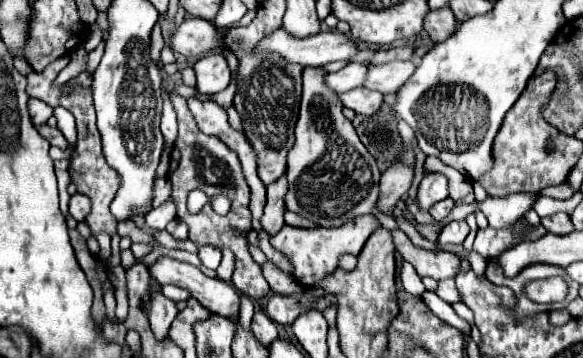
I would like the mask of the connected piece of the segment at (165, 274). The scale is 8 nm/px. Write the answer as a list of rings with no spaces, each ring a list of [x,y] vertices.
[[[159,257],[155,263],[149,265],[149,273],[159,285],[173,283],[187,289],[211,313],[223,317],[239,313],[239,293],[235,291],[235,287],[221,279],[203,275],[199,267],[171,257]]]

